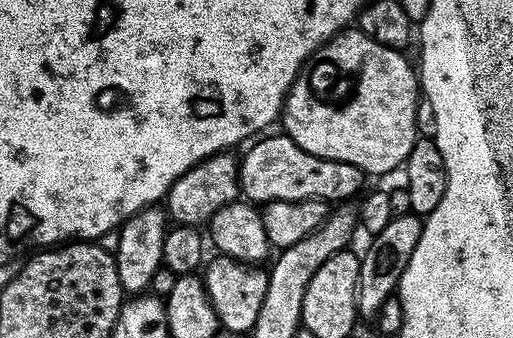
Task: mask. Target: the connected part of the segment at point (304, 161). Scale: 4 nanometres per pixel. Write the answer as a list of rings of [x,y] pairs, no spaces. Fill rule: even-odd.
[[[287,134],[279,135],[265,135],[260,138],[265,138],[265,140],[257,139],[251,145],[253,148],[242,156],[240,190],[245,201],[257,206],[283,200],[286,202],[298,202],[299,200],[348,202],[351,201],[348,200],[351,196],[361,195],[360,187],[363,186],[364,180],[366,181],[366,173],[361,168],[350,166],[350,162],[334,162],[330,158],[318,158],[302,150],[302,146],[298,146],[298,142],[294,142]]]

